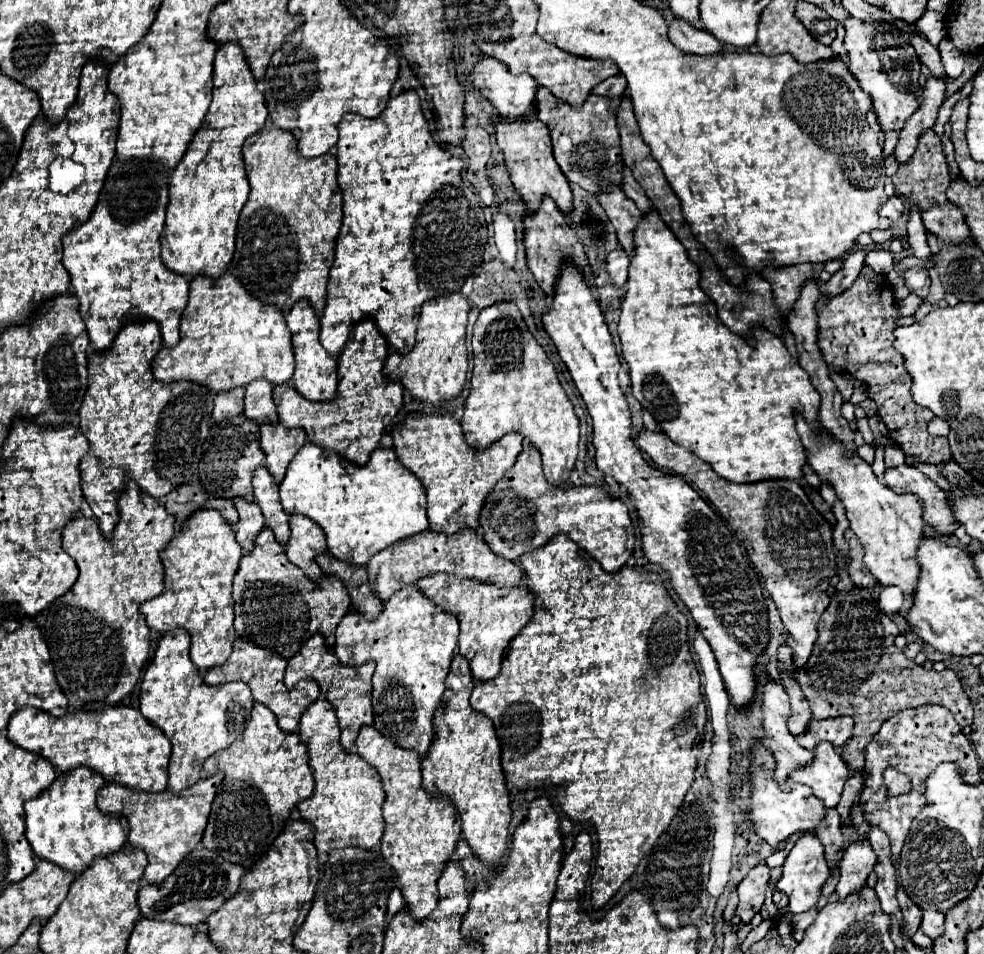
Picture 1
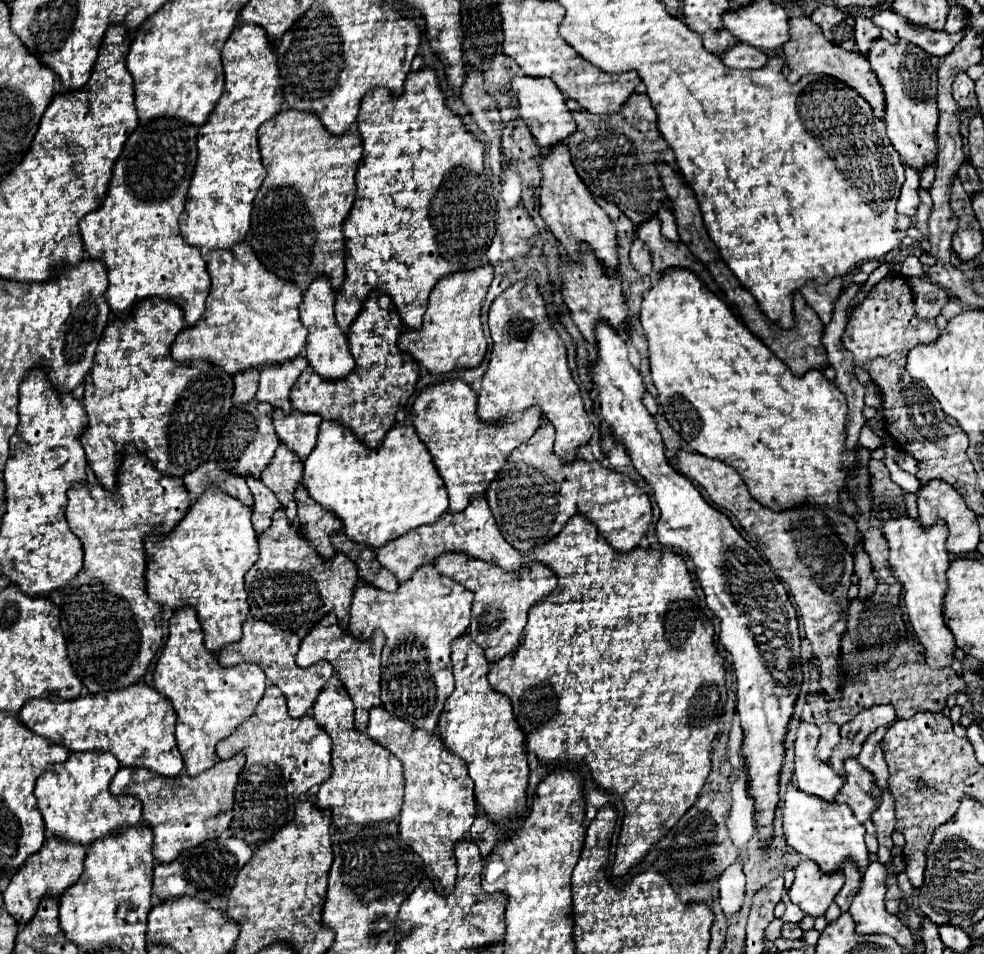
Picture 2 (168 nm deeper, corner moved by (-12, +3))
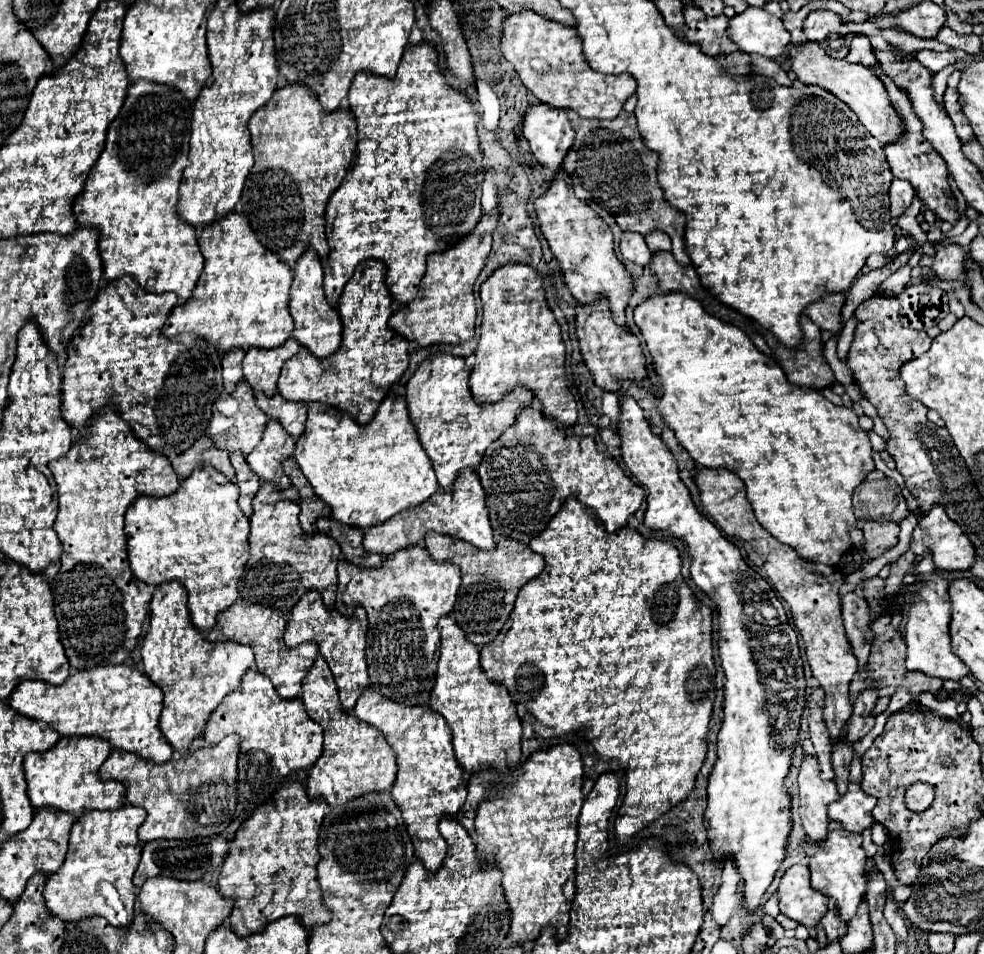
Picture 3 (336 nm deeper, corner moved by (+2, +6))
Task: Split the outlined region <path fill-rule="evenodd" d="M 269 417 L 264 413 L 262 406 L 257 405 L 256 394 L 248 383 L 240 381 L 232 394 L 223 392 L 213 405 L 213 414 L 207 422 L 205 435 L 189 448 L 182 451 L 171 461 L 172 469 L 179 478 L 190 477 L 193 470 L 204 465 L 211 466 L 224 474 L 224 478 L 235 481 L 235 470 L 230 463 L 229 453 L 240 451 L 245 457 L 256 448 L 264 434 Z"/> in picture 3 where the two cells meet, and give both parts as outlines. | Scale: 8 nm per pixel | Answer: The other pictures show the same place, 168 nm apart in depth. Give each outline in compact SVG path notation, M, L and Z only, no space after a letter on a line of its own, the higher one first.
M240 381L232 394L223 392L213 405L213 414L207 422L205 436L209 437L217 450L228 453L240 451L245 457L256 448L264 434L269 417L262 406L257 405L256 394L248 383Z
M205 435L198 438L189 450L182 451L182 454L174 457L171 465L181 479L190 477L193 470L208 465L224 474L225 479L235 481L235 470L230 463L229 453L217 450L212 440Z

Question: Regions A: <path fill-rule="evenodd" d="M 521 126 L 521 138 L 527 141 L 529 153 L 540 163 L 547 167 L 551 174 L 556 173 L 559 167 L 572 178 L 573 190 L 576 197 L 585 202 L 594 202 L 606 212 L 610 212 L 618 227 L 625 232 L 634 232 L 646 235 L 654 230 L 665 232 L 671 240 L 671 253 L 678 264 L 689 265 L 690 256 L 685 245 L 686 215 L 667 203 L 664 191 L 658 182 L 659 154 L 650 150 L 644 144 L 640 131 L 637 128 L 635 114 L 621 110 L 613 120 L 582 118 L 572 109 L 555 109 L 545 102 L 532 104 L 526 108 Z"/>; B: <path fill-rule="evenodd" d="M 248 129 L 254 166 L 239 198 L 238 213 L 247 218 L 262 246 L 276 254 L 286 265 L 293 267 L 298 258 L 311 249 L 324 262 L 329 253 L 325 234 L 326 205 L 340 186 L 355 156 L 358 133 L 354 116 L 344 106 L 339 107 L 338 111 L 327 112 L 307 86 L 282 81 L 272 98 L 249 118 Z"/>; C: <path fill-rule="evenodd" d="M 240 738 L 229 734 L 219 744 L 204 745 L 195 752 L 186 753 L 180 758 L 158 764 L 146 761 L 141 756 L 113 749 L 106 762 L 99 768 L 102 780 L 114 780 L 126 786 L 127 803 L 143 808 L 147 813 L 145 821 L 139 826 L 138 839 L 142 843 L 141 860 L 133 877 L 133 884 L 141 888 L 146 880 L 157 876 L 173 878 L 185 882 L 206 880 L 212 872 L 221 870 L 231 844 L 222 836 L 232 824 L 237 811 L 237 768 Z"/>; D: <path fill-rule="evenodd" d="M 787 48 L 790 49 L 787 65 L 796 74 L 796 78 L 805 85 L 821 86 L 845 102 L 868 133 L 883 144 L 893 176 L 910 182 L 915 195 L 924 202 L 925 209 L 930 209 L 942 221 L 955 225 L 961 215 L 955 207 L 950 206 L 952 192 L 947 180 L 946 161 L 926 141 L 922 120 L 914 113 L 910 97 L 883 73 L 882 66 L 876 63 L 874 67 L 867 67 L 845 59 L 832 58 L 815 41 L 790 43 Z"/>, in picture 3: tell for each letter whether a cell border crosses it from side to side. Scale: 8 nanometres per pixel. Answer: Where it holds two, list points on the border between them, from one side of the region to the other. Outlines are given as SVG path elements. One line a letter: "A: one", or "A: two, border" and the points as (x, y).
A: two, border (565, 109), (564, 111), (572, 126), (574, 136), (572, 145), (564, 154), (561, 166)
B: one
C: two, border (221, 834), (204, 839), (159, 838), (142, 844)
D: two, border (870, 67), (884, 86), (887, 98), (901, 121), (902, 129), (897, 138), (883, 145)

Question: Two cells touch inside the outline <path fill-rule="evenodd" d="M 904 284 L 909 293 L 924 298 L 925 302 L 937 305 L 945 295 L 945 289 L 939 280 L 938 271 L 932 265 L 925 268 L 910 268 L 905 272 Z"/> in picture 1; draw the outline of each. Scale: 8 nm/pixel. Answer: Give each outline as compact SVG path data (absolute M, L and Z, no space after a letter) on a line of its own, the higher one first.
M930 265L928 266L928 269L931 278L931 287L929 293L927 294L924 300L925 302L928 302L932 305L937 305L939 300L942 300L944 298L945 289L939 280L939 274L938 271L935 270L935 267Z
M910 268L910 270L905 272L903 280L909 293L916 294L916 296L925 299L931 287L928 268Z

